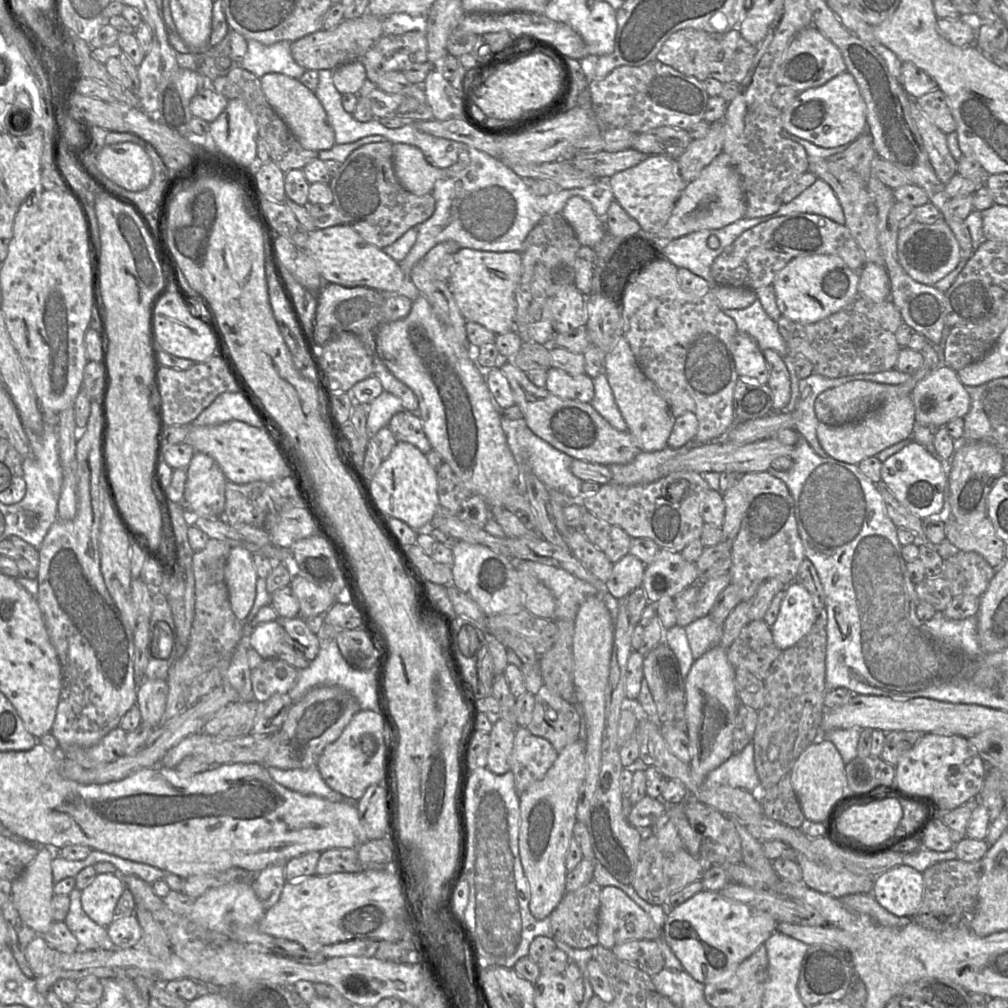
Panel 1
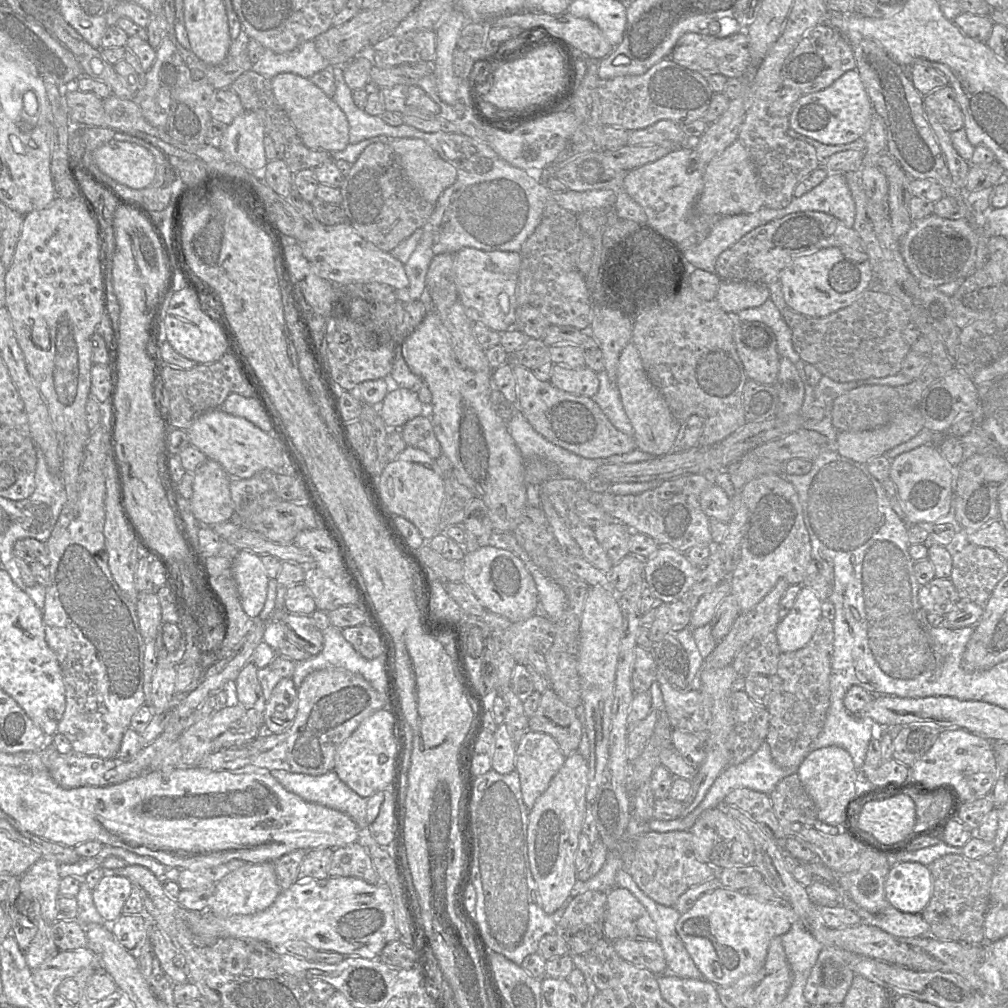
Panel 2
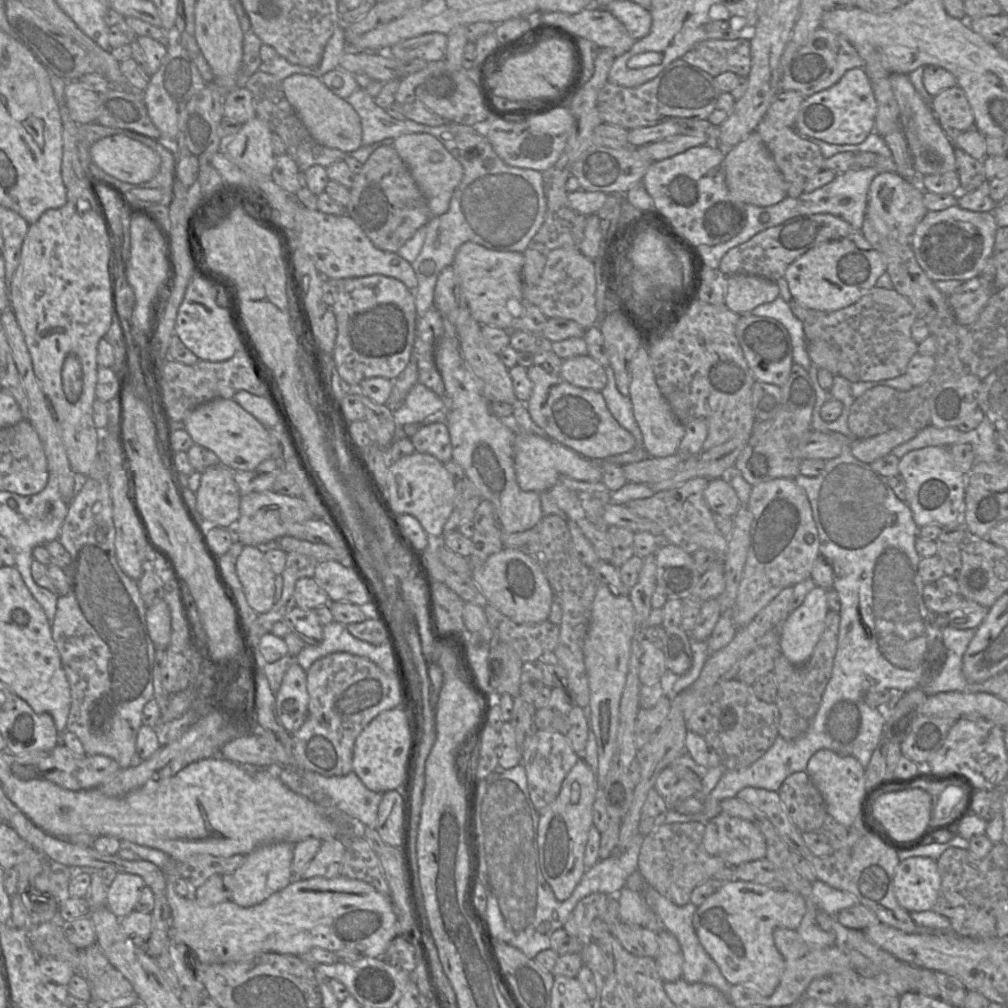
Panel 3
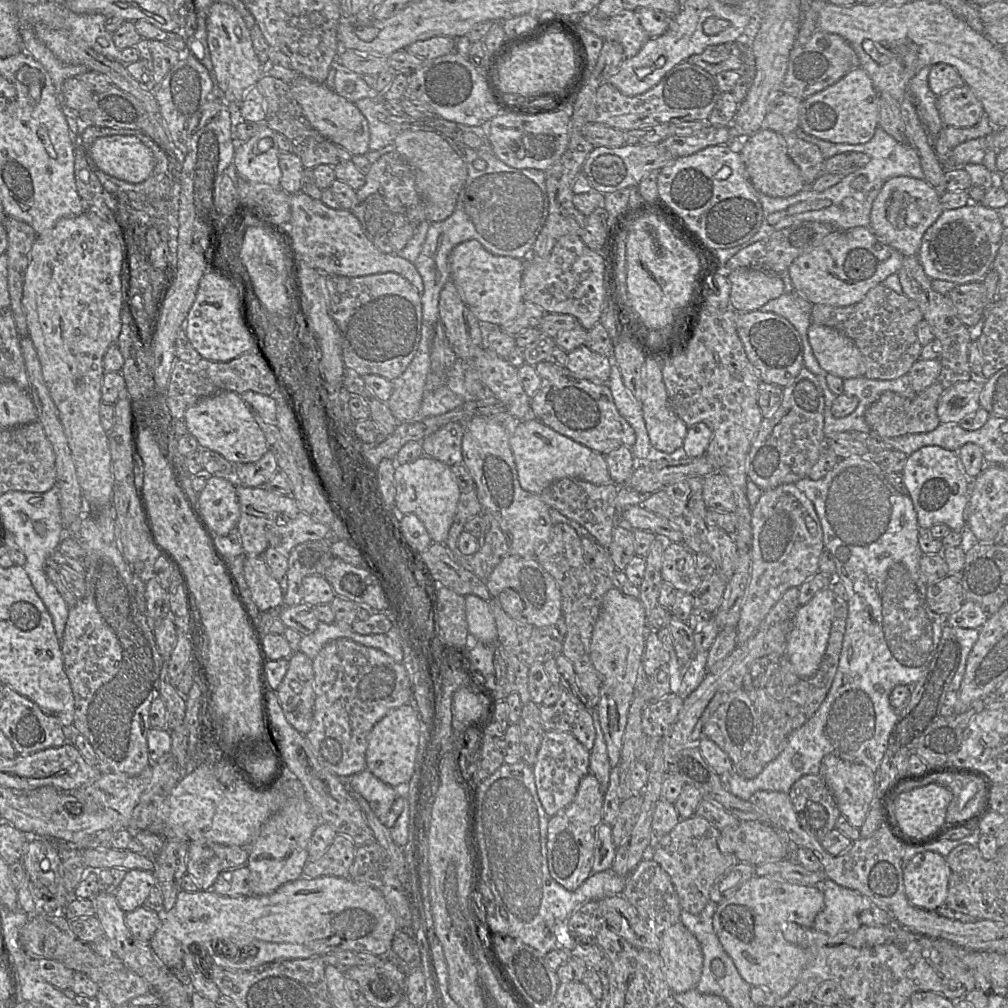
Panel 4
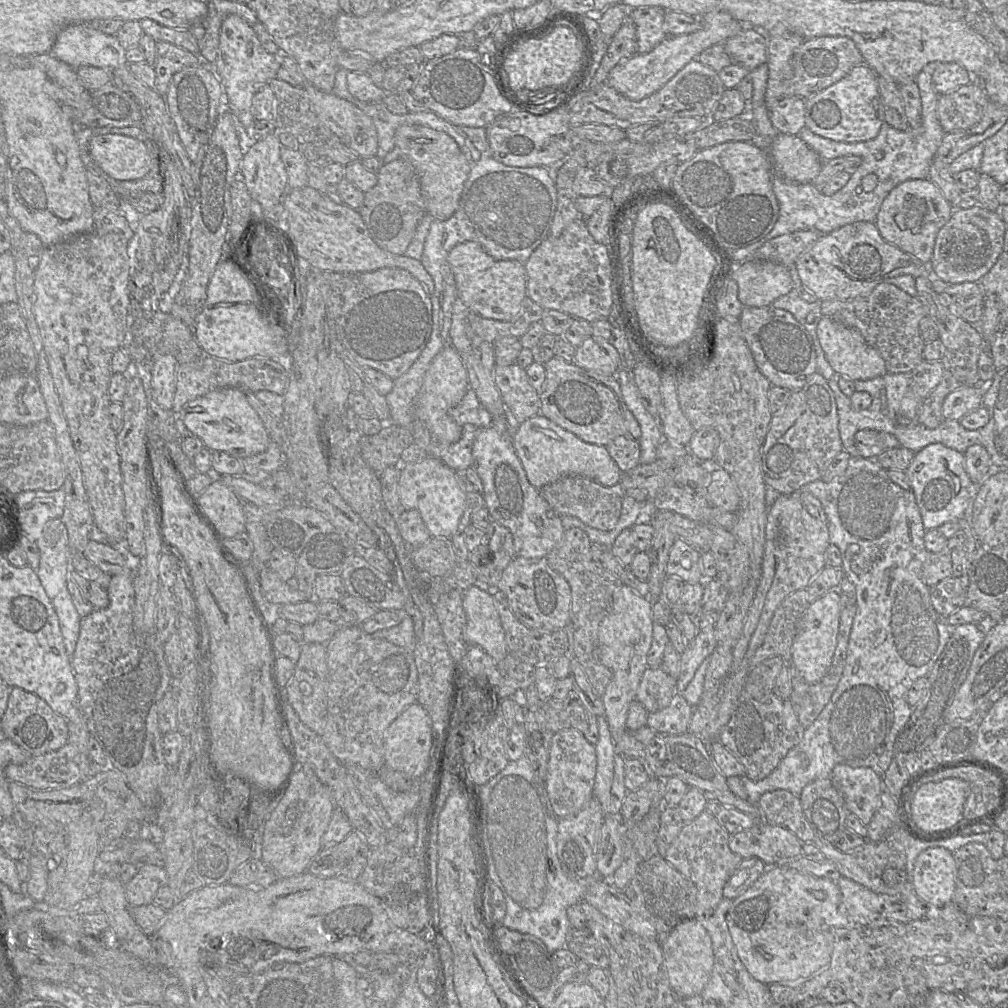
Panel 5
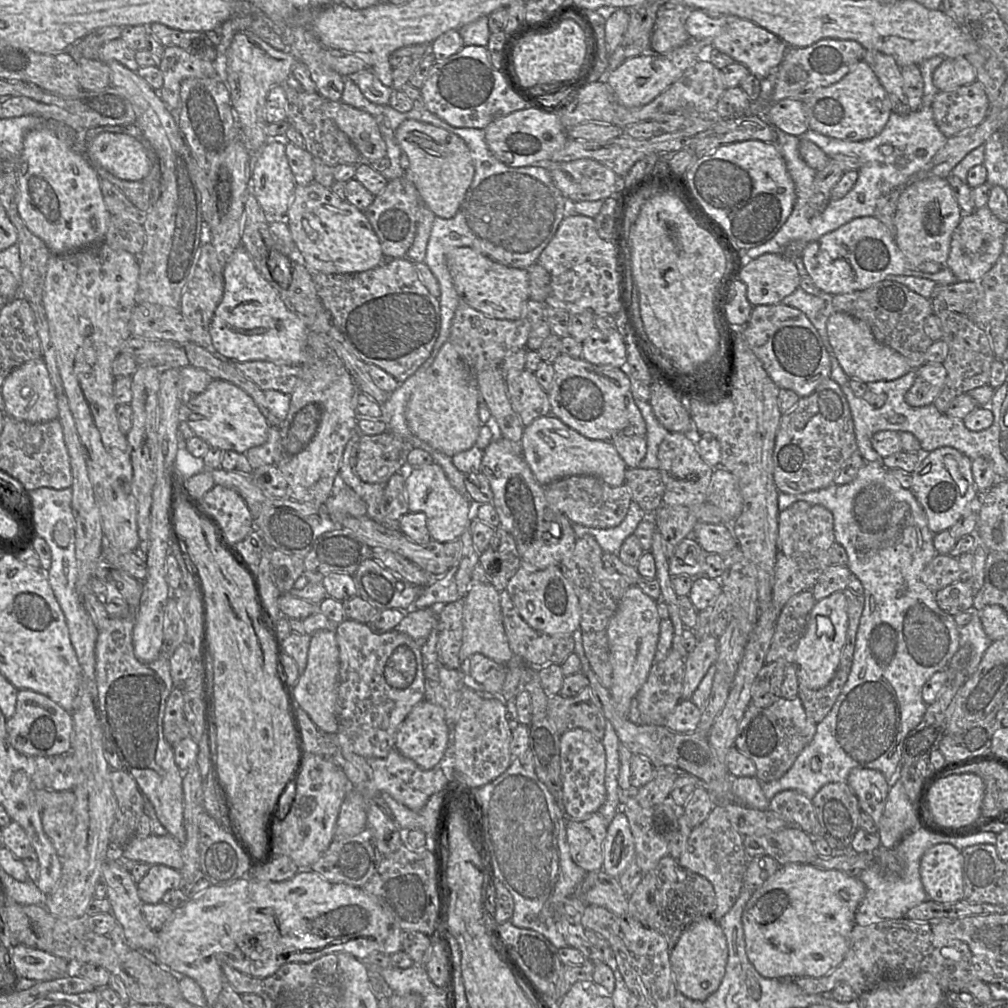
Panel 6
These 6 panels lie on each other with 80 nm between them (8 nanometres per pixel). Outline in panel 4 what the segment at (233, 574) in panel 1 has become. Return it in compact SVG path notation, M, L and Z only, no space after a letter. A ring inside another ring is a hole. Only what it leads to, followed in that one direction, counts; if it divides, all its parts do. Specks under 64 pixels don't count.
M246 556L243 567L252 601L260 612L276 610L283 603L284 591L270 572L263 556Z

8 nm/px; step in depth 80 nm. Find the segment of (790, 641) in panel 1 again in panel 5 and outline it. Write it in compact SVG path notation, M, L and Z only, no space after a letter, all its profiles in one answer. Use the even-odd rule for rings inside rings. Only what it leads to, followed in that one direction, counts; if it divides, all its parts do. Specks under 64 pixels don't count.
M829 591L809 605L799 622L799 630L792 645L791 661L808 683L819 682L831 666L839 632L839 604L839 591Z

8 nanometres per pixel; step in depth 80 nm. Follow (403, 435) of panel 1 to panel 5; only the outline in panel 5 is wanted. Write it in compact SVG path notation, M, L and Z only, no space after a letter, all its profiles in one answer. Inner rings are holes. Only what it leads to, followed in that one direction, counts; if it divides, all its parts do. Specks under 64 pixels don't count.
M463 427L459 441L445 448L439 448L438 458L454 471L473 466L472 447L478 427Z

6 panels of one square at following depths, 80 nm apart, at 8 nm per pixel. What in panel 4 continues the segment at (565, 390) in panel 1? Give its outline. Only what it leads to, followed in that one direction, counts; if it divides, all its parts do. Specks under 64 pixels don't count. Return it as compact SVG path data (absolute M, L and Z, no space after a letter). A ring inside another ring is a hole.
M582 345L568 353L565 368L577 379L586 379L595 384L607 384L611 366L612 359Z

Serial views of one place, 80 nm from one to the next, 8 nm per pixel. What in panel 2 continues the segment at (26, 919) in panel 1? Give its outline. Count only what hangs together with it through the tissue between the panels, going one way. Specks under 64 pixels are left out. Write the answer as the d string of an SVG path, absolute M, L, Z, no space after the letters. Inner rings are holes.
M42 857L18 878L20 889L27 899L37 901L43 925L55 922L56 900L60 896L59 863Z

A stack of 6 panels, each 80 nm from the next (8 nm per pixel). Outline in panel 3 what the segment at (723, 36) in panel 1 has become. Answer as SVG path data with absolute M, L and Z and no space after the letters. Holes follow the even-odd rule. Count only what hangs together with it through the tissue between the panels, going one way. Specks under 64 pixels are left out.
M705 40L696 44L681 58L712 77L724 72L748 76L751 68L750 40Z

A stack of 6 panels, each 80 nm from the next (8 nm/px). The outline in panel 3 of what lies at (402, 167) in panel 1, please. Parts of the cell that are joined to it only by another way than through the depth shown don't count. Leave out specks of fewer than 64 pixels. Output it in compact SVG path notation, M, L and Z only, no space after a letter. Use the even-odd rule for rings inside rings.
M429 133L404 134L393 139L391 145L409 167L413 179L426 198L431 216L445 213L454 190L463 178L463 166L445 146Z

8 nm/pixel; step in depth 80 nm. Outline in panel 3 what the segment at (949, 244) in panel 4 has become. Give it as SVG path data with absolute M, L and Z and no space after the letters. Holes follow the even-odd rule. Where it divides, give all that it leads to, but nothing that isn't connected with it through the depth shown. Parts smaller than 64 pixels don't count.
M955 205L942 211L928 212L917 224L910 246L914 256L931 281L960 280L963 282L980 276L986 261L992 256L998 226L993 212L973 212Z

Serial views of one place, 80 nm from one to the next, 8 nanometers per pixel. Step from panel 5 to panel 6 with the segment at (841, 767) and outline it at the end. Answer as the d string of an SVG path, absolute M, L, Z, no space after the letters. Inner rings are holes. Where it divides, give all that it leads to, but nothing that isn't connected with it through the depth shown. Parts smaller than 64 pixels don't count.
M854 768L846 783L857 796L861 811L870 815L878 824L890 789L885 776L878 770Z

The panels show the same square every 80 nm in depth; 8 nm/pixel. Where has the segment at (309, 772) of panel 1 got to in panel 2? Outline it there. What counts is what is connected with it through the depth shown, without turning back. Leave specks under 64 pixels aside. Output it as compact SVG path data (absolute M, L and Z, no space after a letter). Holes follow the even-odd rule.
M272 770L271 775L300 798L338 810L352 818L365 832L367 798L349 788L334 771L321 775Z

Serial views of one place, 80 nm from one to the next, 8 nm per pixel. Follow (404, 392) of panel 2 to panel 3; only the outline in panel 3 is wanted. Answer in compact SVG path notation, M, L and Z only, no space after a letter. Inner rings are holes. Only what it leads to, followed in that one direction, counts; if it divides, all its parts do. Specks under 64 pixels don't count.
M416 383L403 404L392 413L398 427L422 422L429 416L446 414L446 399L426 386Z

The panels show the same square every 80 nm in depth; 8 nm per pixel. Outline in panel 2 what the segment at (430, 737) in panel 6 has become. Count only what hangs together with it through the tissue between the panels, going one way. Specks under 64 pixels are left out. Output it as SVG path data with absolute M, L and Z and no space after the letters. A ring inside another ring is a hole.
M392 708L377 710L367 717L338 748L333 771L363 798L368 798L383 789L395 789L401 747L397 714Z

